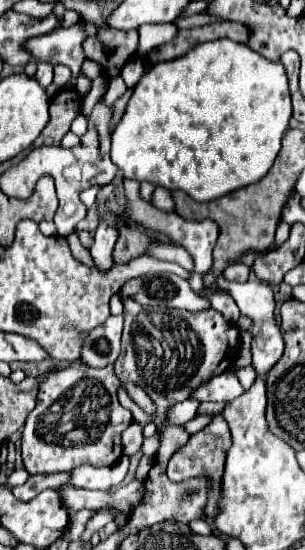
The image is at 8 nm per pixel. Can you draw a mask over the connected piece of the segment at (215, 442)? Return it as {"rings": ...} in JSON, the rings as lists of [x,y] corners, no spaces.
{"rings":[[[217,414],[201,432],[193,434],[189,438],[189,442],[173,454],[173,458],[169,460],[169,466],[167,466],[167,476],[169,480],[173,482],[179,482],[179,480],[187,480],[187,478],[193,478],[193,476],[199,476],[199,474],[209,474],[211,476],[212,489],[209,493],[209,502],[207,502],[207,522],[211,524],[211,520],[215,520],[215,516],[219,514],[219,498],[221,480],[225,470],[225,456],[227,456],[227,450],[231,446],[231,436],[229,436],[229,426],[225,422],[225,418],[221,414]]]}

